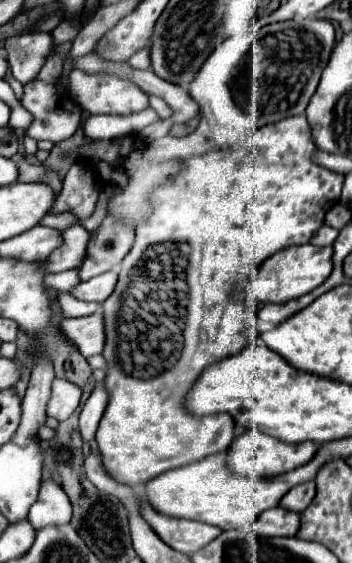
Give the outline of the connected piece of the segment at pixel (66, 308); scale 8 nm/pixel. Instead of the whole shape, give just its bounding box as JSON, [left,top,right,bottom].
[57,291,101,317]

